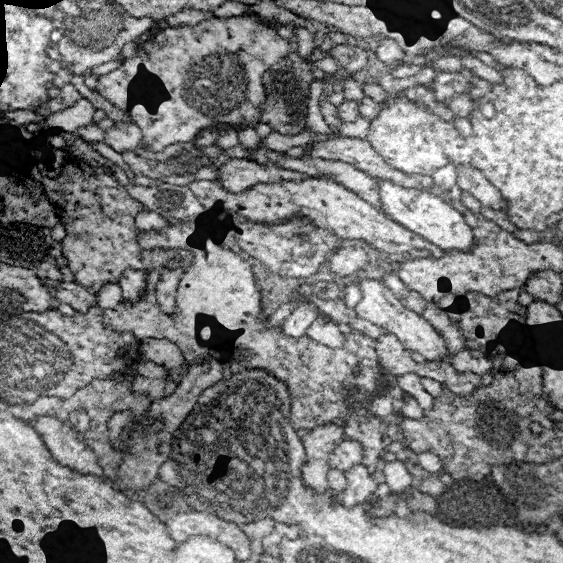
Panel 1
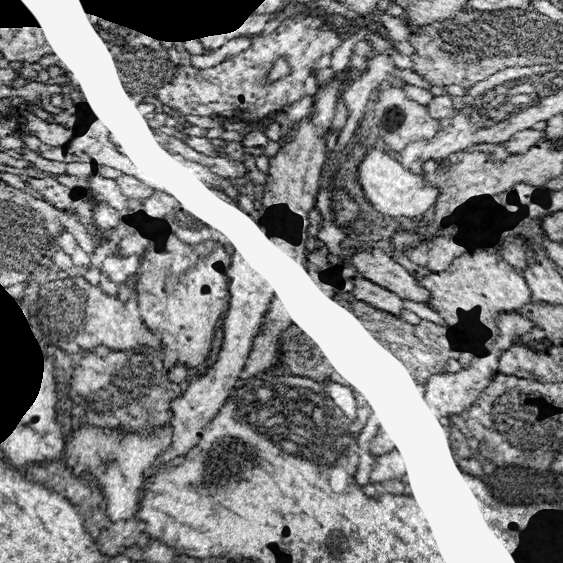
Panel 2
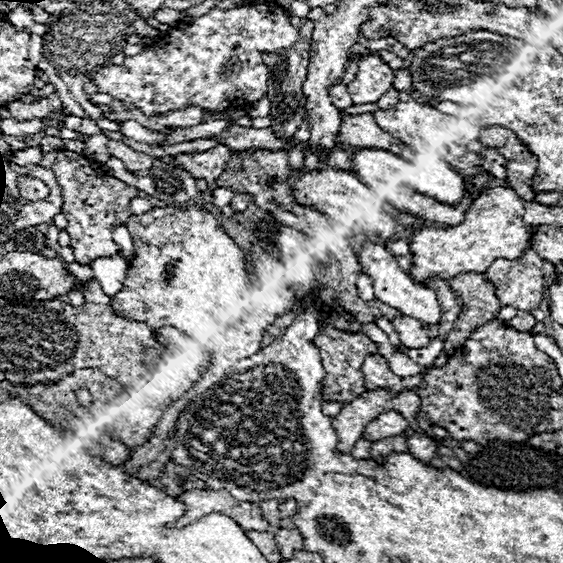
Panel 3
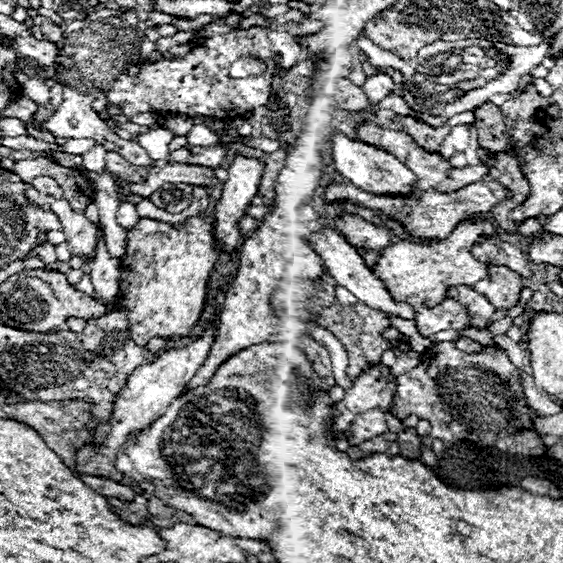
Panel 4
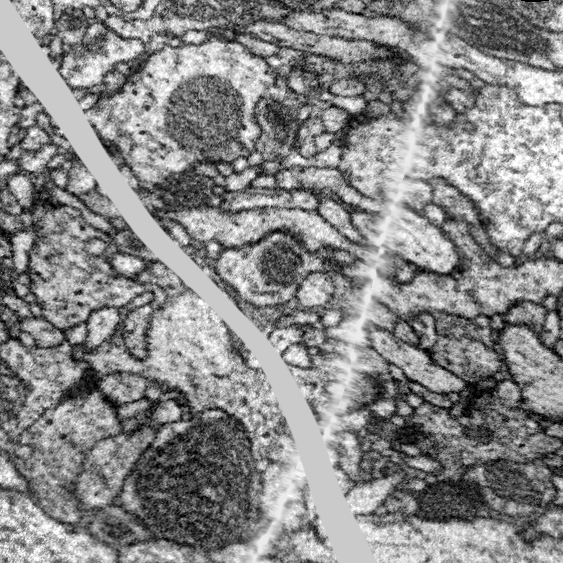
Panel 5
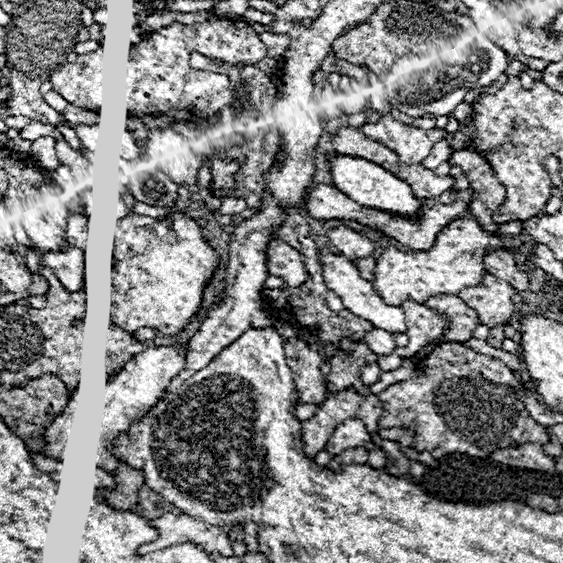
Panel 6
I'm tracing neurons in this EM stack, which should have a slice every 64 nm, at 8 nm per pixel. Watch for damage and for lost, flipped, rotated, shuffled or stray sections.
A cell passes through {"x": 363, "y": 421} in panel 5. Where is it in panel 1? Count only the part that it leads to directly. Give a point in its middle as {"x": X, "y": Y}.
{"x": 383, "y": 405}

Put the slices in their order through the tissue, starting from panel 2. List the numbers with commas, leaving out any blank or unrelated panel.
2, 4, 6, 3, 1, 5

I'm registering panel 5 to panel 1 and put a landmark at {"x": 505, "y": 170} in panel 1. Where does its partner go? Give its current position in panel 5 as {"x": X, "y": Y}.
{"x": 488, "y": 186}

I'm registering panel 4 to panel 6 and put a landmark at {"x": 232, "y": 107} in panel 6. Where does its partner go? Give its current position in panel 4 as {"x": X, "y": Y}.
{"x": 267, "y": 109}

